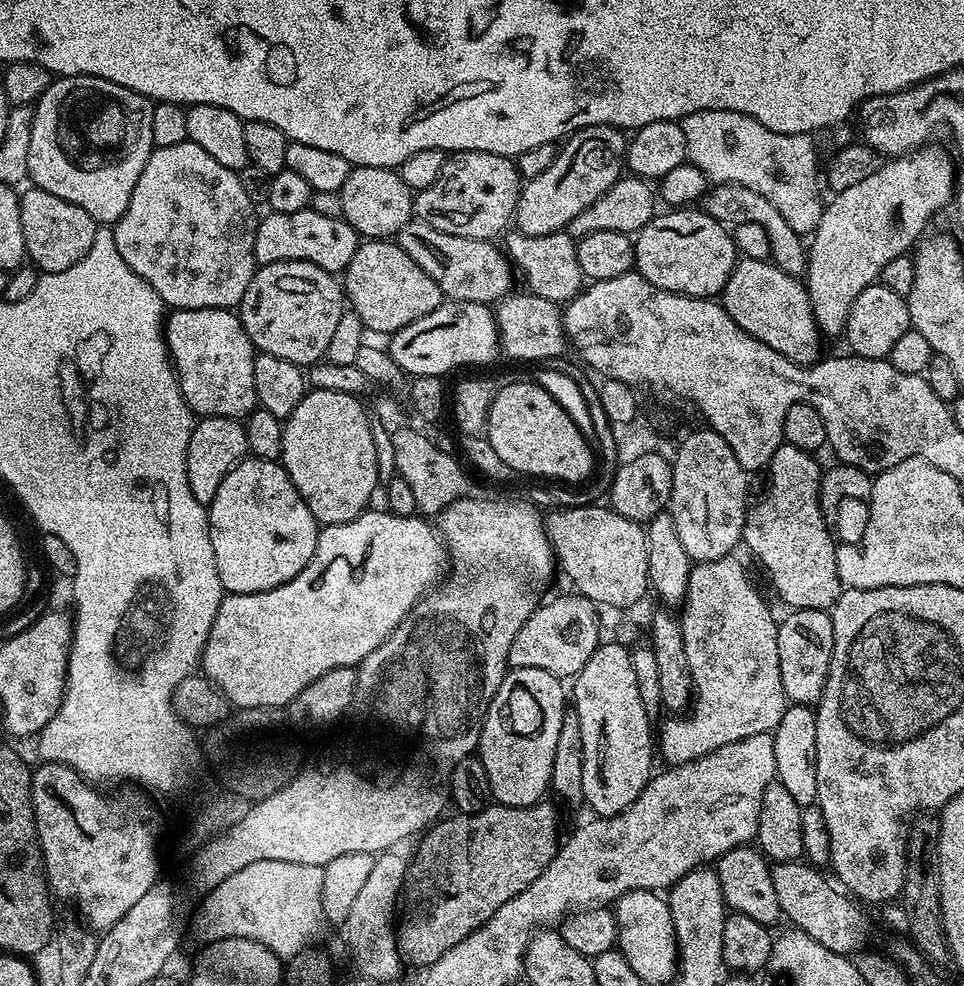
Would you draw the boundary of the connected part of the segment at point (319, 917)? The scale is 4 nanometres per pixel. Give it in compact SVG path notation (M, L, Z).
M254 862L238 874L230 874L226 882L222 882L213 892L203 897L200 908L200 932L205 936L205 941L215 942L229 940L237 936L247 940L256 940L266 946L273 954L281 958L297 956L313 943L312 940L320 932L320 924L324 920L322 910L322 874L321 866L302 866L294 862Z

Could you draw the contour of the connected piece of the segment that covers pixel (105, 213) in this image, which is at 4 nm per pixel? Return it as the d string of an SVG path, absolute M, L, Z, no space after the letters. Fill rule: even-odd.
M61 76L53 79L50 87L41 94L34 105L32 114L32 129L30 130L30 162L28 163L28 180L33 185L50 194L58 194L58 198L69 200L72 204L82 206L86 214L90 214L96 220L97 225L112 226L122 218L122 214L128 205L128 195L138 182L138 174L142 174L142 166L150 158L154 147L150 134L150 118L152 117L153 101L147 96L140 96L134 90L126 90L126 86L118 86L109 80L103 80L97 76Z

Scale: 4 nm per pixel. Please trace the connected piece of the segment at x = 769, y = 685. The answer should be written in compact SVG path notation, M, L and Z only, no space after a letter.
M729 554L717 560L702 560L693 563L692 573L688 576L688 589L684 595L684 603L682 605L684 613L679 613L678 619L684 645L686 646L686 662L690 662L690 670L692 671L694 703L687 714L676 714L673 720L666 721L661 728L659 725L658 756L659 759L661 756L665 760L663 762L665 765L689 764L692 760L701 760L702 757L718 751L722 746L733 744L742 738L750 738L754 734L762 734L763 732L775 733L778 722L782 722L782 714L786 707L786 697L782 690L782 670L778 670L778 620L777 617L772 617L772 612L768 609L767 602L760 597L760 592L752 585L752 580L748 577L747 570L735 560L736 558L735 555Z

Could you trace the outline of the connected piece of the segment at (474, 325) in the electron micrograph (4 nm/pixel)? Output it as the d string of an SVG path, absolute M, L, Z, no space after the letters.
M448 300L430 314L402 326L391 333L386 350L394 362L409 377L447 377L451 368L464 368L467 364L488 364L501 351L500 331L496 329L493 309L487 304Z

